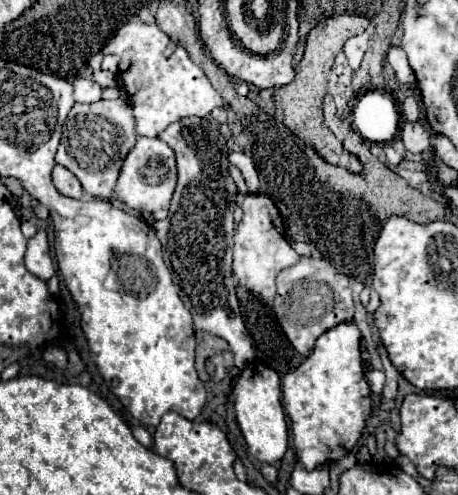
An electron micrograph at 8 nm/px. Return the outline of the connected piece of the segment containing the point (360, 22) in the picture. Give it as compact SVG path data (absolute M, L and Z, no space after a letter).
M331 16L323 22L319 22L307 36L307 46L305 46L305 54L303 60L297 64L295 68L295 78L277 88L275 90L275 108L277 108L277 120L281 120L295 136L299 136L307 146L311 146L323 160L327 160L329 164L335 166L345 166L351 172L361 172L363 164L359 162L357 156L351 156L343 144L335 138L335 134L325 126L323 122L323 96L327 94L327 80L329 80L329 72L333 66L335 56L341 52L345 40L349 40L355 34L365 32L369 26L369 20L365 16Z

